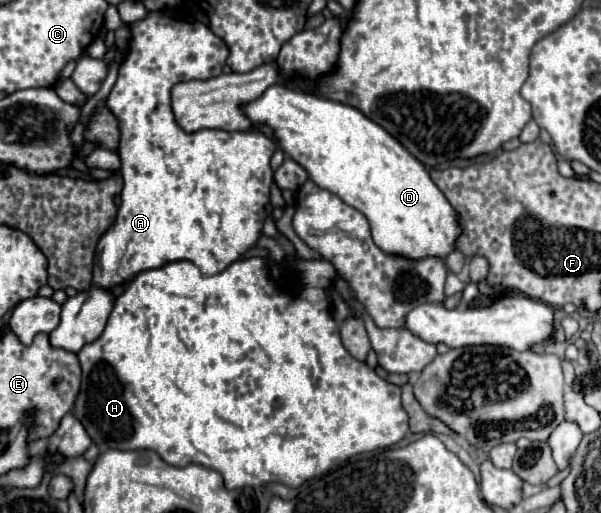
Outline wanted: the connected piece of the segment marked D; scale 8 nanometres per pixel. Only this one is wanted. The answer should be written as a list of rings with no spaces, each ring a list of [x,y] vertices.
[[[276,83],[256,101],[244,105],[244,111],[252,123],[266,123],[274,129],[280,149],[300,163],[318,187],[336,193],[344,203],[368,217],[372,239],[380,245],[380,249],[384,249],[384,253],[400,253],[402,257],[416,257],[416,261],[420,261],[420,257],[446,259],[456,249],[456,237],[460,237],[460,217],[456,217],[456,211],[448,205],[448,199],[440,193],[428,169],[388,131],[364,117],[358,109]]]

